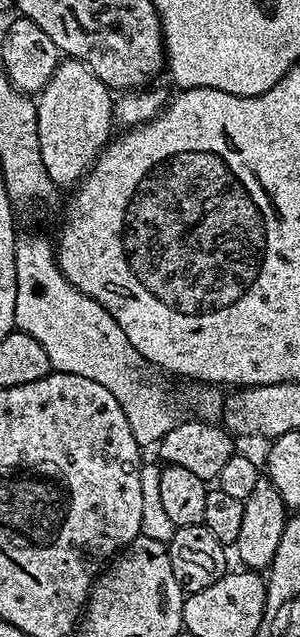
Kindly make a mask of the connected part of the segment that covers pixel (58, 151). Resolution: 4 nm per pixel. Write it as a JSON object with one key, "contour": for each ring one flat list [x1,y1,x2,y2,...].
{"contour":[[63,58,60,61,52,67,49,82,45,82,35,100,37,138,41,142,41,162,45,162,49,178,60,189,70,189,91,171,99,153,112,139,115,100,112,89,80,60]]}

